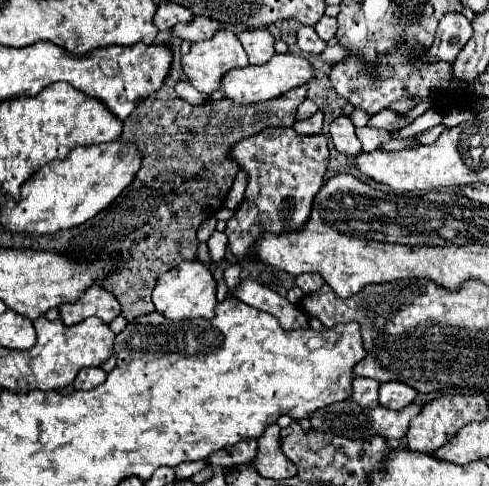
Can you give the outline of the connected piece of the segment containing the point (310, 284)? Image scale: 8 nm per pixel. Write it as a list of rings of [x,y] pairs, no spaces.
[[[301,274],[301,276],[295,278],[295,284],[297,284],[305,294],[311,294],[311,292],[319,290],[319,288],[325,284],[325,280],[323,280],[319,274]]]

